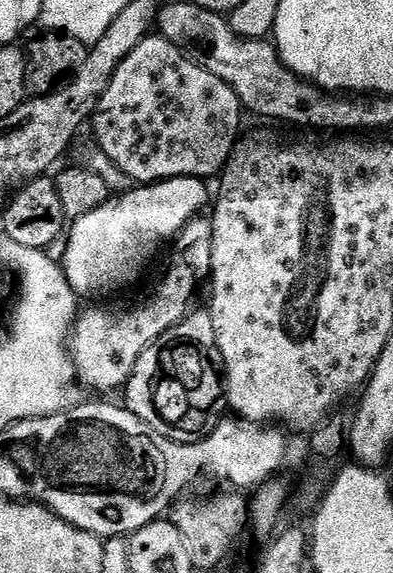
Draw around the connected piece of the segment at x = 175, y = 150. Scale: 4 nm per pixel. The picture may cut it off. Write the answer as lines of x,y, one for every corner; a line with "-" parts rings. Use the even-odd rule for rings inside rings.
148,35
117,67
109,87
95,104
89,118
89,129
95,132
99,149
135,183
168,181
174,177
215,179
227,168
240,140
239,116
245,110
237,95
217,75
209,75
205,67
193,63
182,49
164,37

